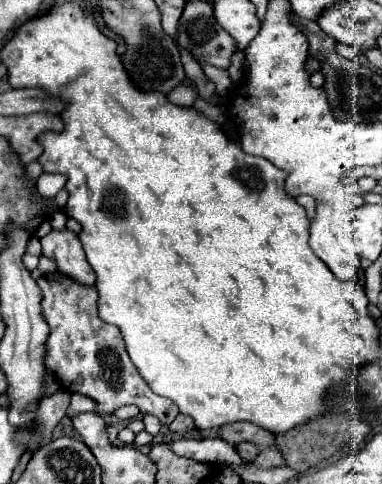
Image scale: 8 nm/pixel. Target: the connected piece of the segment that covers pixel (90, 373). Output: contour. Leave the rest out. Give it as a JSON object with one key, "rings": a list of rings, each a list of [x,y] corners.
{"rings":[[[62,273],[42,275],[38,279],[38,287],[42,291],[42,317],[50,327],[44,363],[46,369],[56,375],[60,385],[72,393],[92,397],[98,403],[96,413],[100,415],[112,413],[116,407],[132,403],[142,413],[152,413],[164,425],[170,425],[178,415],[178,407],[170,399],[156,395],[140,377],[128,359],[118,327],[108,325],[98,315],[98,291],[94,287],[84,287]]]}

